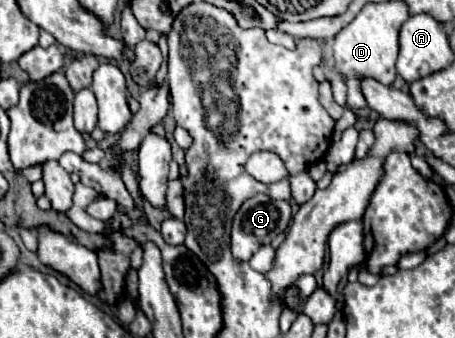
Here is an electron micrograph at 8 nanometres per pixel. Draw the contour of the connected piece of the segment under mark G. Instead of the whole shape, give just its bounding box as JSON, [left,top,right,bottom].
[231,194,291,260]

